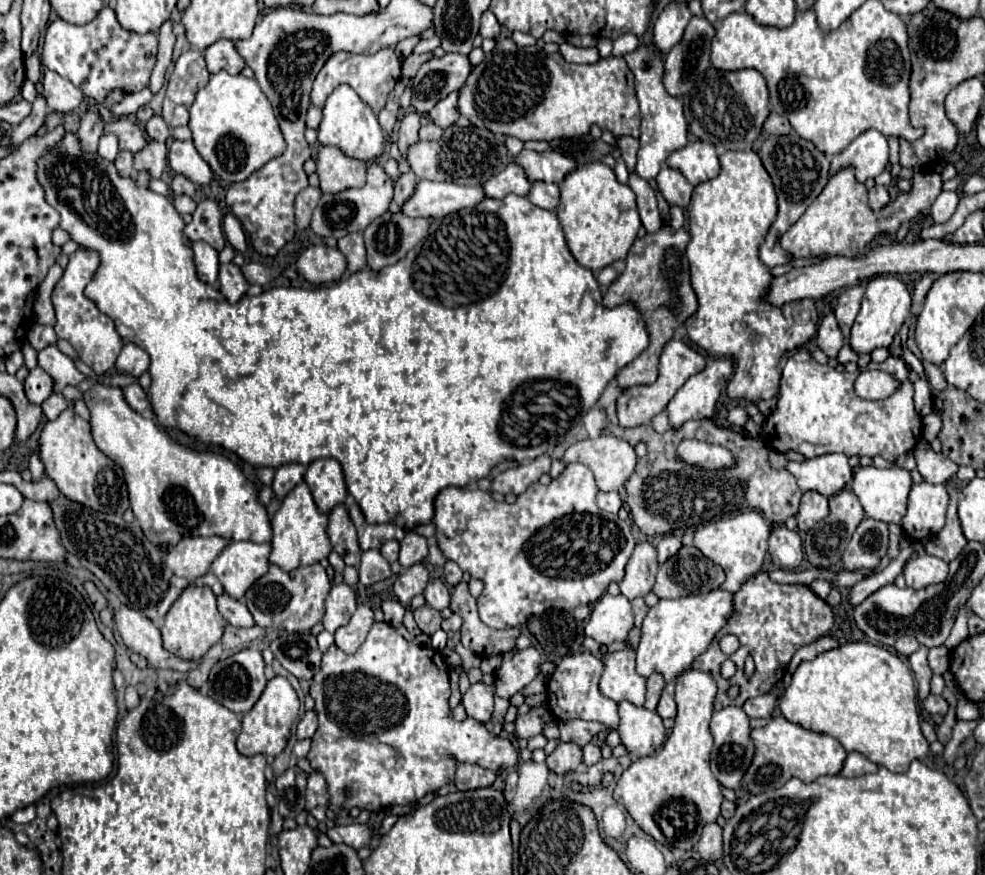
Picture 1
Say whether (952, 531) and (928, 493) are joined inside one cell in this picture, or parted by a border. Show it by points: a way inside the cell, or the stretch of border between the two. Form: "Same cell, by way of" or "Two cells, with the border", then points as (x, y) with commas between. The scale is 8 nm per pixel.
Two cells, with the border (923, 544), (924, 542), (929, 541), (929, 539), (932, 539), (945, 526), (946, 512), (950, 499), (945, 484)

